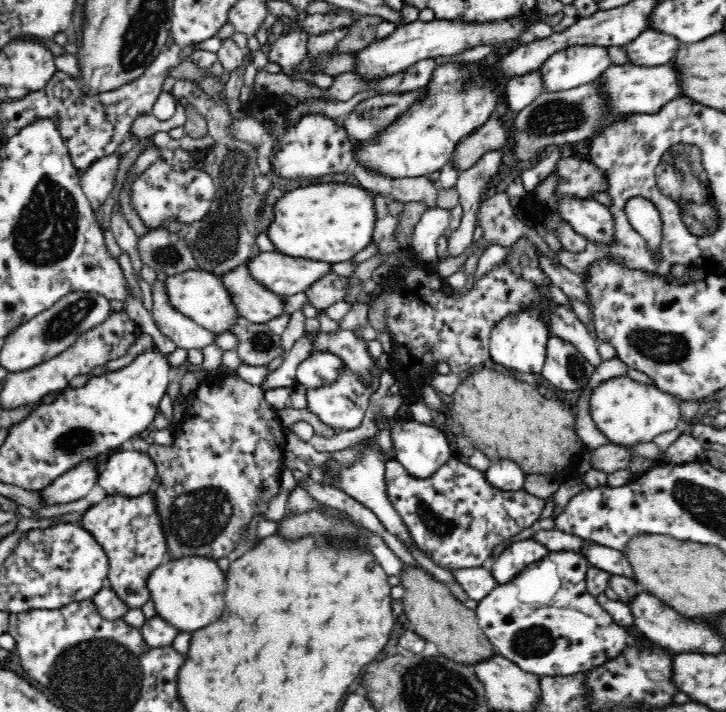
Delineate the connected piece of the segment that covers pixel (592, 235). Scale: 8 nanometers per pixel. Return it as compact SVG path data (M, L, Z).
M565 197L558 203L557 208L560 217L586 240L604 246L614 244L614 217L609 208L595 199Z

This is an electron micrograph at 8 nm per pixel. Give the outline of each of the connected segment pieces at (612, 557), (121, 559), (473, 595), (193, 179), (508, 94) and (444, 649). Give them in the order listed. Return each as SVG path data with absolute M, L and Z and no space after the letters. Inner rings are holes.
M590 541L587 548L580 554L587 559L590 566L604 570L611 576L628 577L628 579L637 583L633 575L633 569L630 568L629 561L624 553Z
M153 492L128 498L107 495L100 503L91 505L83 514L81 525L96 539L109 559L108 582L120 600L129 608L141 608L150 600L147 581L156 568L168 560L168 546L156 512Z
M488 565L451 570L451 572L456 583L460 584L462 589L467 592L470 600L482 600L496 586L494 576Z
M168 154L158 158L154 164L150 164L146 170L134 180L131 186L132 206L137 215L149 229L161 228L164 221L178 221L180 223L195 223L202 220L208 214L213 204L215 186L212 177L206 170L199 168L187 171L174 171L167 161Z
M540 69L532 70L524 76L516 76L503 83L503 96L506 99L504 104L509 106L512 113L520 113L544 92L544 80Z
M405 566L399 574L405 592L402 596L407 620L414 626L416 634L428 642L434 642L439 654L460 664L473 666L496 654L489 638L478 624L475 610L469 610L464 602L456 598L444 582L437 582L422 567Z

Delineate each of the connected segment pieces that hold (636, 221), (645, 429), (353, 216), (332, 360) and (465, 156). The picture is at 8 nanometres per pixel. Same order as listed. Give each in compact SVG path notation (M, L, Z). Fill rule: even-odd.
M636 197L628 200L625 208L630 224L638 231L651 252L658 252L662 240L662 221L650 200Z
M622 375L602 381L592 389L590 416L598 430L613 445L637 445L652 442L654 436L676 428L680 417L680 402L654 385L643 384Z
M305 182L276 202L267 236L279 253L333 265L351 260L366 248L372 240L375 226L373 196L365 188L350 183L313 185Z
M316 351L297 366L296 383L304 384L306 388L316 388L334 382L344 368L342 358L334 353Z
M492 116L479 130L456 146L450 156L451 163L456 165L458 172L466 170L476 164L486 152L504 147L506 140L510 138L502 118Z

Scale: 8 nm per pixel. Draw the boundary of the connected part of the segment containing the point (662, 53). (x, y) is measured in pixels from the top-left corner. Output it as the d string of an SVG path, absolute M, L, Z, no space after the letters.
M646 29L624 47L627 49L630 64L652 67L672 63L681 43L668 33Z

